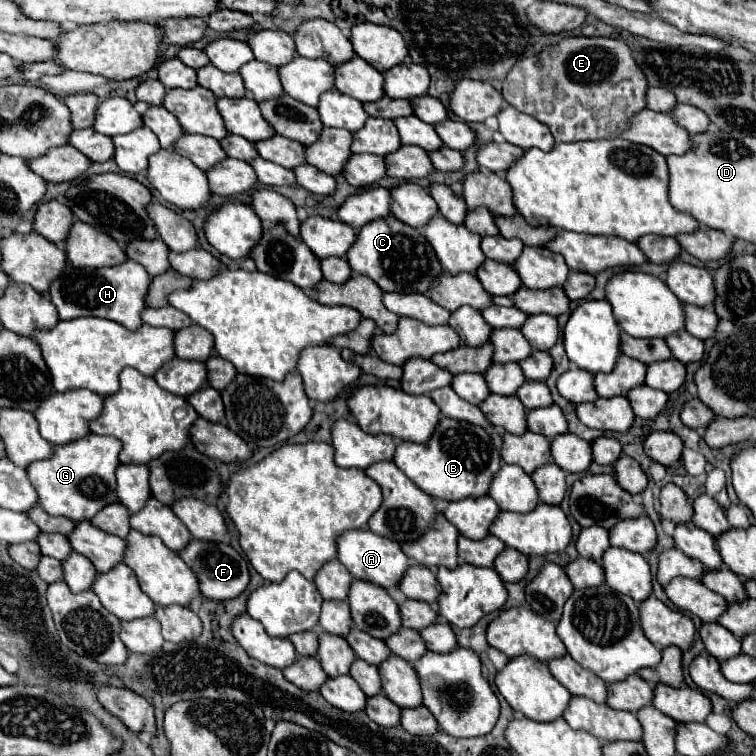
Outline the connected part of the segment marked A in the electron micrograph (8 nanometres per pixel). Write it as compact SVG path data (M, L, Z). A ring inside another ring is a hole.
M347 530L347 534L341 534L337 538L337 550L339 550L339 560L341 564L347 566L347 570L353 574L357 580L373 582L377 586L387 588L397 588L401 578L411 566L411 558L401 550L401 544L387 540L385 536L373 534L371 530Z

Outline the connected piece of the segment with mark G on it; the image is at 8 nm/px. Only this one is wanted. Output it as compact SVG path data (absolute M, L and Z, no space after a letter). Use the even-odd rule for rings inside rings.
M89 434L77 442L55 446L55 454L49 460L33 462L27 468L29 480L39 494L39 504L51 516L65 516L73 522L91 520L97 510L109 506L109 502L119 502L117 498L117 464L121 452L121 440L113 436Z

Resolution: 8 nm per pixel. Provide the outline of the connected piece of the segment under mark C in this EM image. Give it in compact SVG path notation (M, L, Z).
M379 218L363 226L357 242L347 252L347 262L355 274L363 274L379 284L383 292L429 294L429 286L445 272L425 236L397 218Z

